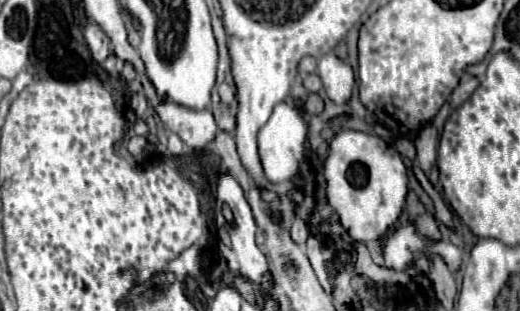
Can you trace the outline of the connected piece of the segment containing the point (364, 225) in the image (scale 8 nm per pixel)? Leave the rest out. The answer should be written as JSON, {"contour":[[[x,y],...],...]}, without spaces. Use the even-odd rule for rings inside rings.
{"contour":[[[355,130],[337,132],[329,144],[325,178],[327,200],[355,242],[359,236],[385,236],[403,214],[407,198],[407,168],[399,152],[379,136]]]}

